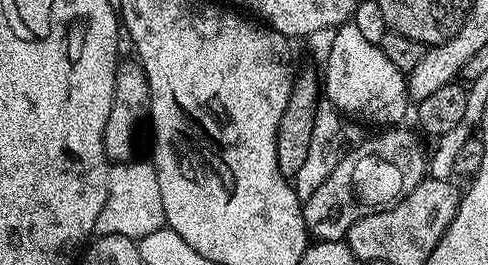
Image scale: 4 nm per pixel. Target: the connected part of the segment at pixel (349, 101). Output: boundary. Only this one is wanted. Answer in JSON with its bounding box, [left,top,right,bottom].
[322,21,410,126]

